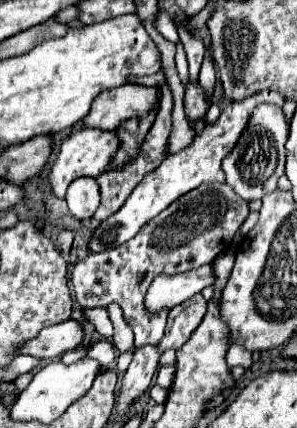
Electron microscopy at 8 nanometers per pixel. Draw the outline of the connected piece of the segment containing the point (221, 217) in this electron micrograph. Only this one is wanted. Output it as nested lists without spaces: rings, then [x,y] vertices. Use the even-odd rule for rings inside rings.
[[[203,183],[175,199],[127,243],[105,253],[87,255],[79,261],[71,271],[75,301],[83,309],[117,303],[135,333],[135,347],[159,345],[169,311],[163,309],[159,313],[151,313],[145,309],[145,293],[151,281],[161,273],[177,275],[205,263],[213,263],[217,255],[227,251],[227,247],[217,245],[229,245],[247,215],[247,203],[227,183]]]

